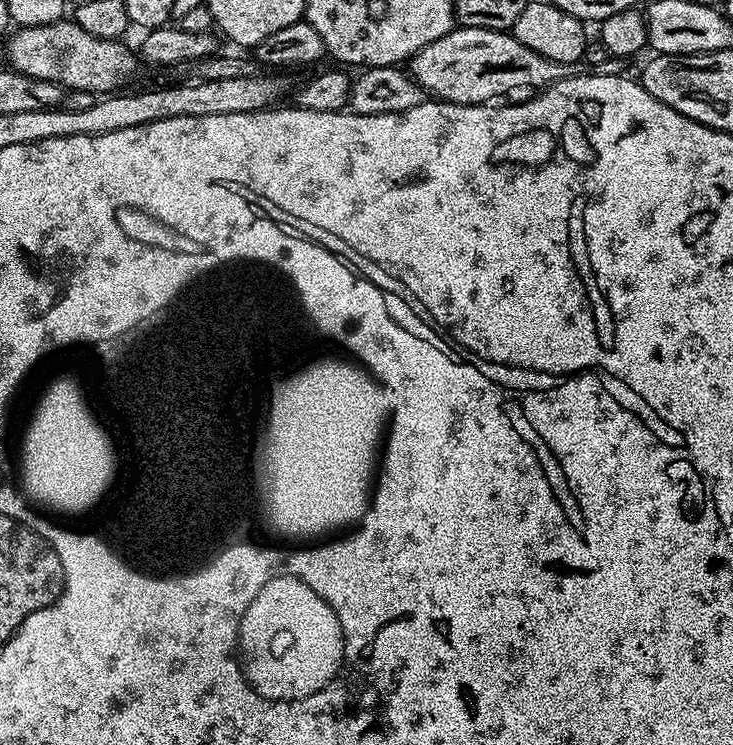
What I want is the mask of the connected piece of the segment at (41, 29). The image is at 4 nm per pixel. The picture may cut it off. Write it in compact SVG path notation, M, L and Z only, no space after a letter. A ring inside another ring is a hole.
M65 18L47 24L46 26L30 26L29 28L17 27L7 37L8 60L13 72L20 72L30 78L45 79L46 82L59 84L64 90L90 91L97 94L112 94L123 89L124 83L136 72L136 60L138 56L135 51L127 48L127 43L118 40L107 40L106 38L94 38L94 34L86 34L82 26L78 26L71 19Z

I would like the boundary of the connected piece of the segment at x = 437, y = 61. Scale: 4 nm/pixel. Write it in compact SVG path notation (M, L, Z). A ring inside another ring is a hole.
M457 26L450 34L438 38L438 42L430 42L430 46L412 56L410 75L424 87L425 93L435 99L446 100L449 104L488 104L519 88L543 90L549 84L579 76L582 72L580 67L579 63L563 64L542 58L542 54L534 54L534 50L530 50L530 46L522 46L511 31Z

